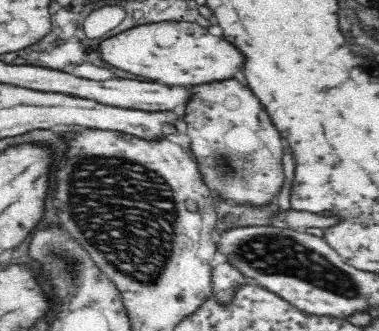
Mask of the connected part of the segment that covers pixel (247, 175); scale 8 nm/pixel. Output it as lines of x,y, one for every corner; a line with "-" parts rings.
236,79
190,89
194,95
188,107
184,107
184,121
188,123
188,135
192,141
190,151
212,197
236,207
262,207
276,201
284,185
284,145
260,101

